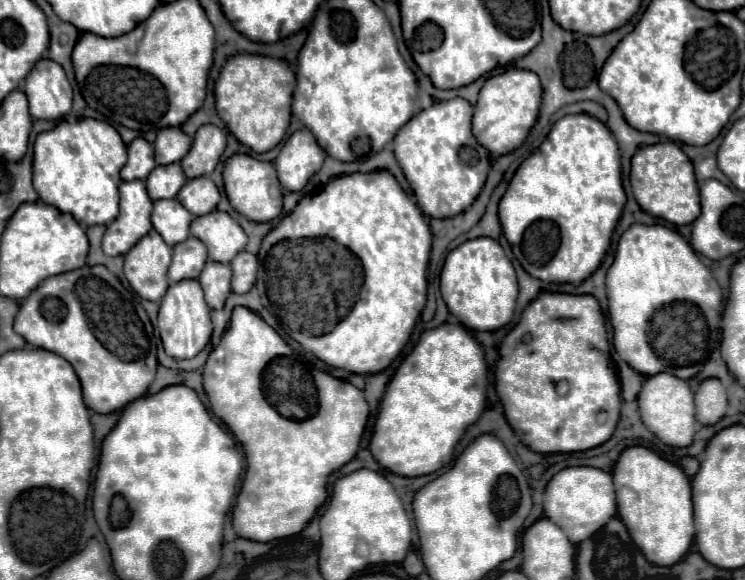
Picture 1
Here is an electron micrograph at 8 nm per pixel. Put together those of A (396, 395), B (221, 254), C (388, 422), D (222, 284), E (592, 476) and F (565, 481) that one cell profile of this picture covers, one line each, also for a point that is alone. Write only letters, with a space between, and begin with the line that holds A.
A C
B
D
E F

